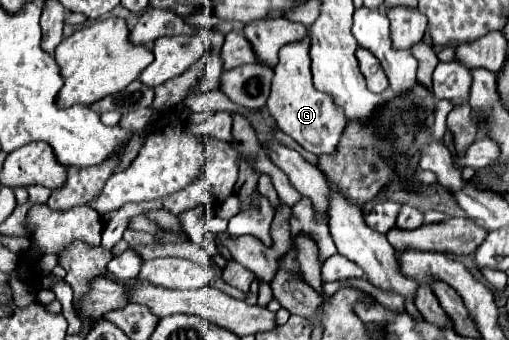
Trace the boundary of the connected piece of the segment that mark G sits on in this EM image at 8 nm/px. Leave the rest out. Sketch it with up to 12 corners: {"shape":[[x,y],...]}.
{"shape":[[309,33],[281,47],[267,101],[279,129],[333,153],[345,115],[313,87]]}

